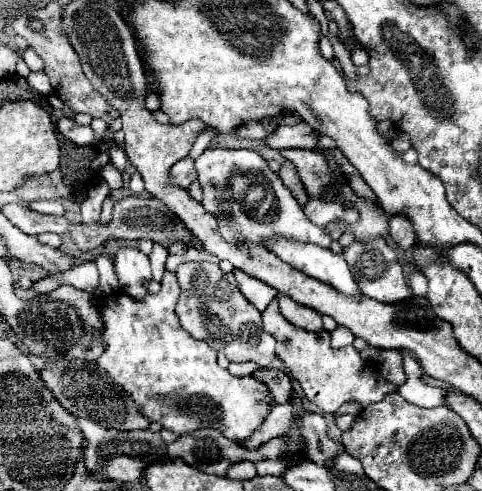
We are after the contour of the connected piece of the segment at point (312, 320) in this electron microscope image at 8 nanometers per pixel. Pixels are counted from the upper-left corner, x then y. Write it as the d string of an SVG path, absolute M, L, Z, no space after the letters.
M282 294L278 296L278 304L280 304L282 316L288 322L296 324L298 328L306 328L306 330L314 330L314 332L322 330L322 316L316 310L312 310L308 306L302 306L302 304L298 304L292 298L282 296Z

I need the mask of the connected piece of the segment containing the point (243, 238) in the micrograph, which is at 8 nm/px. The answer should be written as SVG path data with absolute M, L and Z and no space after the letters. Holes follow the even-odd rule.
M208 148L196 158L196 172L204 190L202 204L218 220L222 238L234 244L262 244L266 240L284 236L290 240L312 242L322 248L330 248L332 238L306 218L294 194L288 192L278 174L266 166L268 162L254 150ZM234 176L246 176L246 188L234 188Z

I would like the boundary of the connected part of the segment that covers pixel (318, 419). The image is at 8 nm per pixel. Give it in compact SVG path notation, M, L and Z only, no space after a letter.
M304 412L302 414L302 438L306 442L304 450L306 456L312 458L316 464L326 464L336 460L336 454L344 452L344 446L340 442L332 442L326 432L326 420L320 414L314 412Z

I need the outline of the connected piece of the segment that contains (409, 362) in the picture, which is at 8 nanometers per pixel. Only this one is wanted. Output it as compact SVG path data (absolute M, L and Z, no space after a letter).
M404 356L404 372L406 372L406 382L402 386L398 386L398 394L416 406L422 408L436 408L440 404L444 404L444 390L442 388L434 388L422 382L422 370L420 364L416 362L416 358L412 356Z

